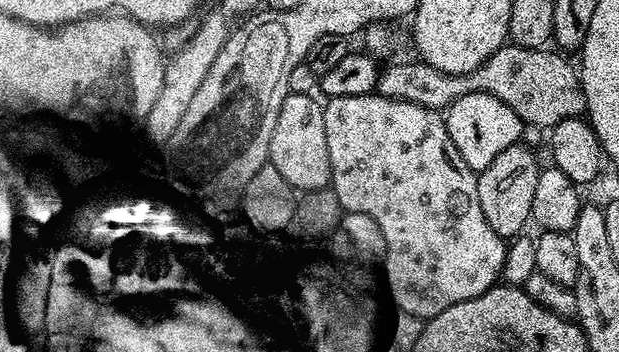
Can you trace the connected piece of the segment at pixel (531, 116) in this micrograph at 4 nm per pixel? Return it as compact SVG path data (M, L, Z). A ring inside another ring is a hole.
M506 44L476 70L468 74L446 74L436 66L425 62L418 64L390 64L379 73L377 95L408 100L425 108L445 110L456 98L464 98L469 92L483 92L500 98L512 106L523 123L551 128L565 118L582 116L586 110L581 77L577 69L560 55L547 49L520 47Z

